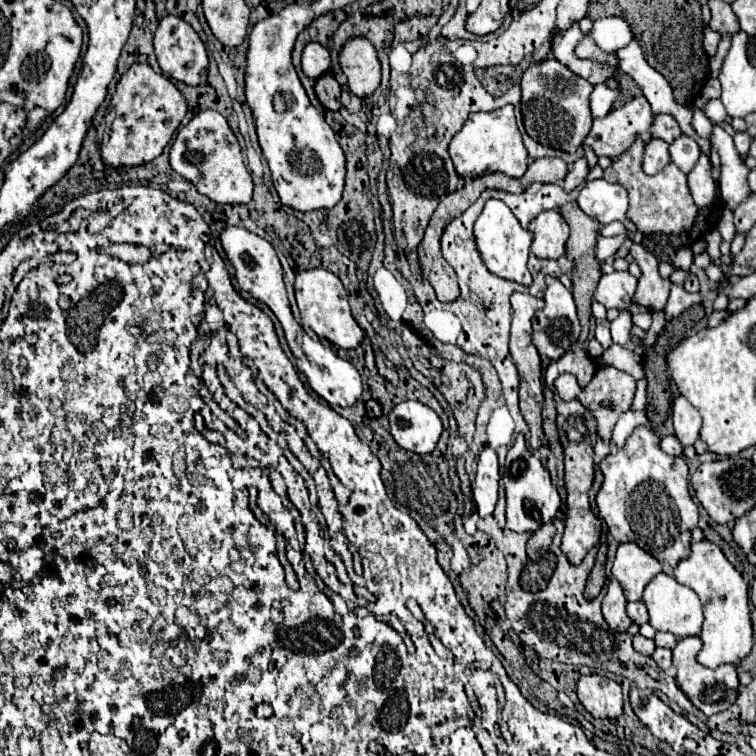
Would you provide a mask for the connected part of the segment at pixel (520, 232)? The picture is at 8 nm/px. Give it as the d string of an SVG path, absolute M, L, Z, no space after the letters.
M490 199L480 217L474 223L474 235L476 235L476 245L478 251L482 255L482 261L486 265L486 269L502 279L510 279L516 283L522 283L526 287L532 285L532 275L526 269L528 263L528 255L530 255L530 243L532 243L532 233L522 229L518 219L512 215L512 211L496 199Z

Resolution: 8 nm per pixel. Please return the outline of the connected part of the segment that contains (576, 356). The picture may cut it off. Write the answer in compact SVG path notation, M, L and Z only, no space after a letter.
M578 349L578 351L568 351L564 357L552 361L552 363L548 365L546 375L544 375L548 387L554 387L554 381L556 381L562 373L574 375L574 377L578 379L578 385L584 387L584 385L588 385L588 381L590 381L592 375L596 373L596 365L594 365L594 361L590 361L590 357L588 357L586 351L580 351L580 349Z

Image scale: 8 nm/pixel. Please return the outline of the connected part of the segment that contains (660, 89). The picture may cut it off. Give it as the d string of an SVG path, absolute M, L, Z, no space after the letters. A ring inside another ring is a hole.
M634 39L628 47L620 49L618 53L618 61L620 61L620 71L630 75L634 79L634 83L642 89L644 97L648 99L648 103L652 105L652 111L654 113L670 113L676 117L676 121L680 123L680 129L684 133L688 133L692 139L698 141L698 145L702 147L702 151L706 151L710 155L710 141L704 141L700 139L690 121L692 121L692 107L684 107L684 105L678 105L672 97L672 89L668 85L668 81L656 73L646 61L644 61L644 55L642 55L642 49L638 45L638 41Z

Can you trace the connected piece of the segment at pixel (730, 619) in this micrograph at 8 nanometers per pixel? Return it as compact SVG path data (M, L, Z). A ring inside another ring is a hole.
M702 539L700 543L692 543L690 555L686 559L680 559L680 563L674 569L674 577L678 583L694 589L702 601L704 627L700 639L704 645L696 657L698 663L708 669L716 669L722 663L738 667L750 655L754 645L754 631L748 605L748 585L742 579L742 575L734 569L734 565L726 559L718 545L710 543L708 539Z

